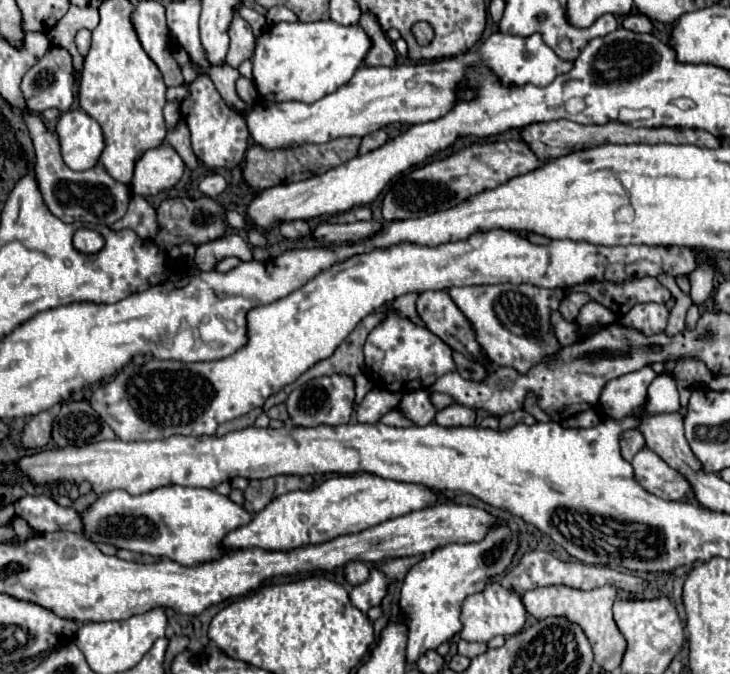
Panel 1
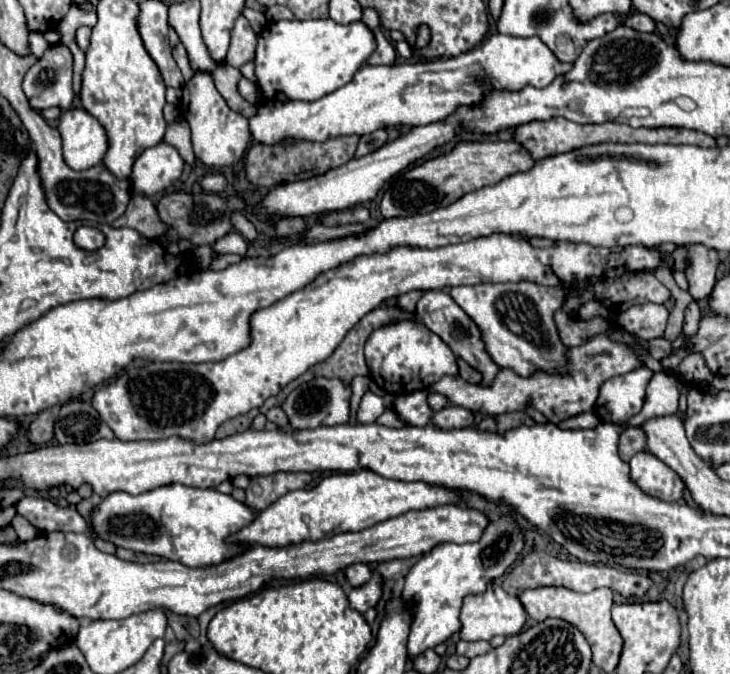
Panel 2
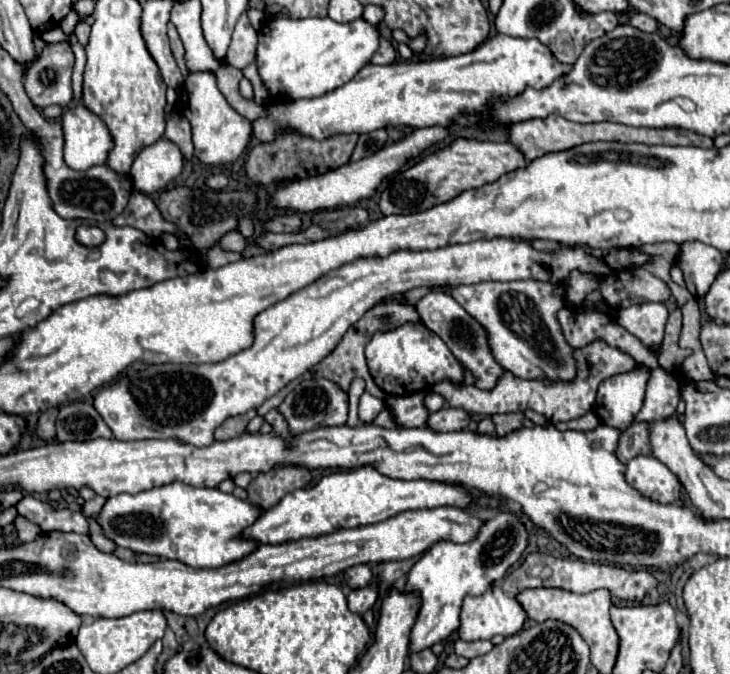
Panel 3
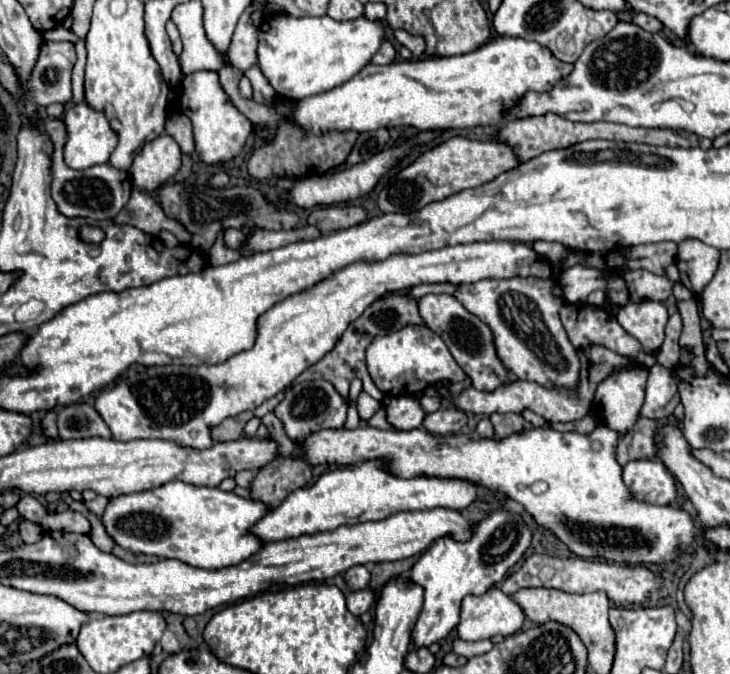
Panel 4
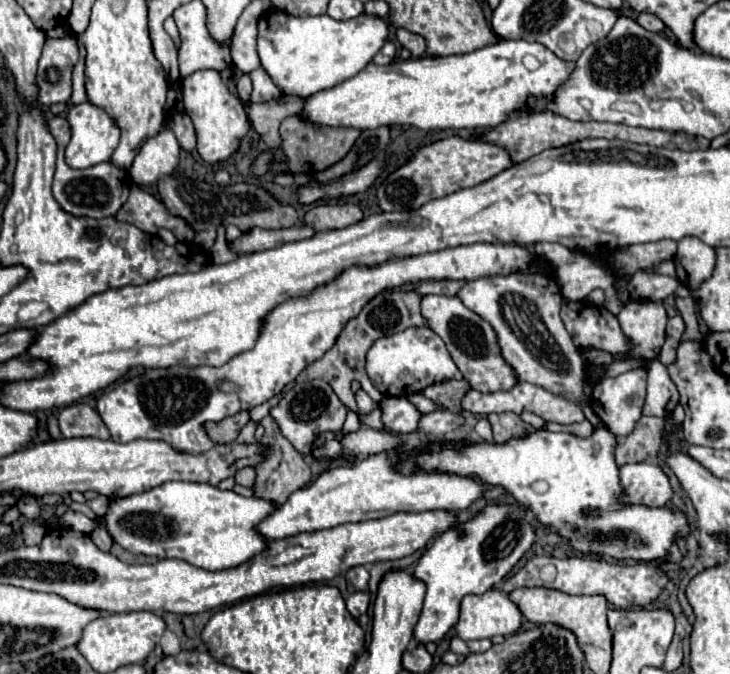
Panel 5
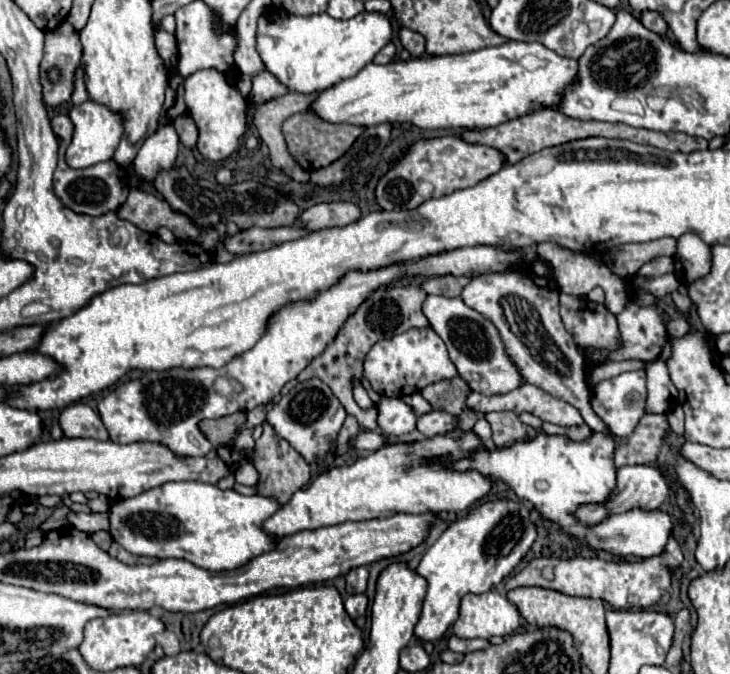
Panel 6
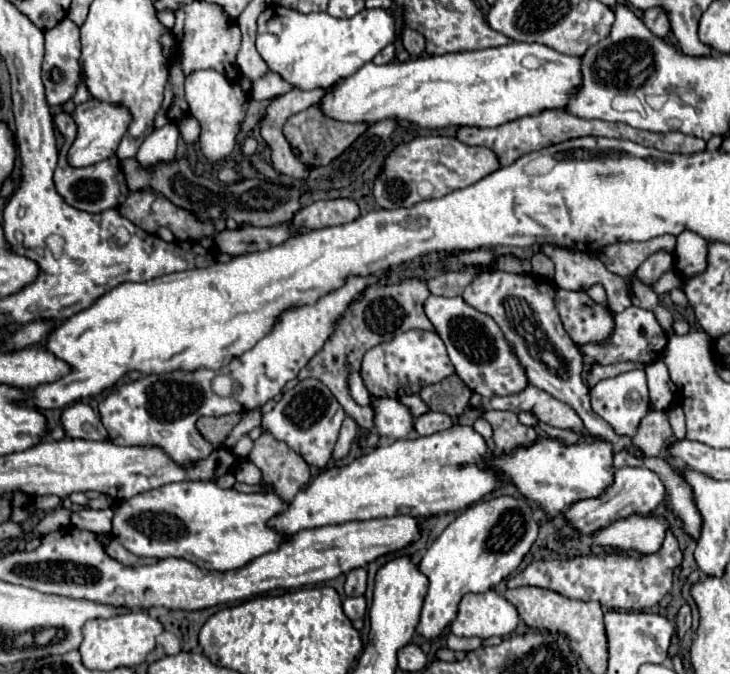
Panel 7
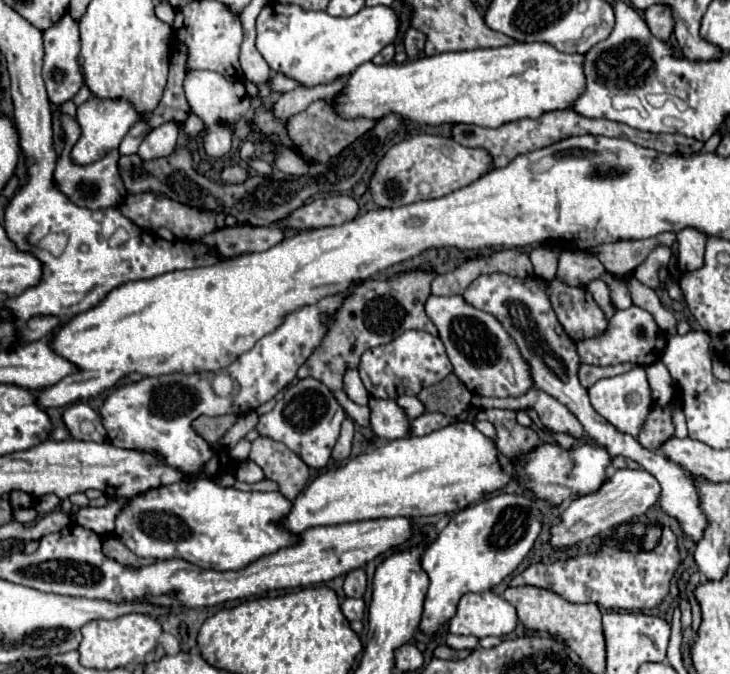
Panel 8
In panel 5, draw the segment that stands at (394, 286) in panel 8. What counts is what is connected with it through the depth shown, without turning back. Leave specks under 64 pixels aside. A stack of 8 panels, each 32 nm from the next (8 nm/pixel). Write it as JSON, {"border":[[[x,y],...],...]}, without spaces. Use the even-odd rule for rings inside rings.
{"border":[[[394,288],[394,290],[384,290],[384,292],[376,294],[360,310],[360,314],[346,324],[346,328],[336,338],[336,344],[320,360],[314,360],[296,380],[298,382],[306,382],[306,380],[312,380],[312,378],[320,378],[320,380],[328,382],[332,386],[332,390],[336,392],[336,396],[342,400],[342,404],[348,410],[352,410],[352,412],[358,414],[360,424],[364,424],[368,428],[374,428],[374,430],[382,430],[380,416],[376,416],[376,414],[360,414],[360,410],[356,408],[356,402],[354,402],[350,384],[352,384],[352,380],[358,380],[366,392],[376,392],[376,388],[372,386],[372,382],[370,382],[370,378],[368,378],[368,374],[364,370],[364,356],[366,356],[368,348],[378,338],[398,334],[398,332],[402,332],[402,330],[406,330],[410,326],[424,326],[426,320],[420,314],[420,300],[422,300],[422,296],[416,290],[400,290],[400,288]]]}

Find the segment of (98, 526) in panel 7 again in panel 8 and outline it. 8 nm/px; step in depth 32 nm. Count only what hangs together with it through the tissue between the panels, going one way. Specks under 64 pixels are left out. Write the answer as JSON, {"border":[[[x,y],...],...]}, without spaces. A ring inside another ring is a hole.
{"border":[[[116,498],[102,508],[80,508],[76,522],[88,530],[94,530],[98,536],[110,536],[114,534],[114,520],[124,510],[124,504],[128,504],[128,500],[130,498]]]}

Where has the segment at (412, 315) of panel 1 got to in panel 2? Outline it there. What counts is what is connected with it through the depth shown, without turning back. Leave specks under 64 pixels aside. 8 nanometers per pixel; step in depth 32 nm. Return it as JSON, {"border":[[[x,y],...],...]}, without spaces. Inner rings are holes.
{"border":[[[406,292],[404,296],[398,298],[398,306],[404,308],[404,310],[414,312],[414,306],[416,306],[416,302],[418,302],[418,298],[420,298],[422,294],[424,294],[424,292]]]}

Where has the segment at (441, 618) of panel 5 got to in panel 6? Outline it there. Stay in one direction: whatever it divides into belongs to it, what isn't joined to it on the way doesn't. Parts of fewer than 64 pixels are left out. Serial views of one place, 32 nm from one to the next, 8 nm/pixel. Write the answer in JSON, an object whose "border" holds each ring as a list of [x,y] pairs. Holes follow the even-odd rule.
{"border":[[[492,500],[476,506],[464,518],[452,522],[442,536],[426,550],[416,572],[428,580],[428,594],[414,634],[422,640],[438,640],[456,622],[464,594],[482,594],[502,582],[524,558],[536,540],[536,526],[530,520],[532,506],[522,500]]]}

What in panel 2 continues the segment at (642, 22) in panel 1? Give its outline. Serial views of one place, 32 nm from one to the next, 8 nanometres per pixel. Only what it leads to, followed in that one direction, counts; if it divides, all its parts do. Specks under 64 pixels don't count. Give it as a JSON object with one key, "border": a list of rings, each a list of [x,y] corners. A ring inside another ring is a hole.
{"border":[[[634,12],[634,14],[630,14],[630,16],[628,16],[626,26],[634,28],[634,30],[640,30],[640,32],[654,32],[656,22],[654,22],[650,16],[646,16],[646,14]]]}

